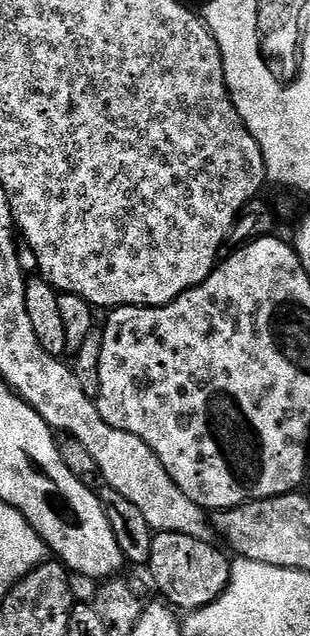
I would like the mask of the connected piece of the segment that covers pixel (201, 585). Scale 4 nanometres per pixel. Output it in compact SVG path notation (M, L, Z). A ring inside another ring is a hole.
M159 531L154 535L148 570L163 595L159 596L179 612L199 611L204 605L212 605L212 601L226 591L231 560L225 559L212 544L206 542L205 538L188 537L184 533Z

